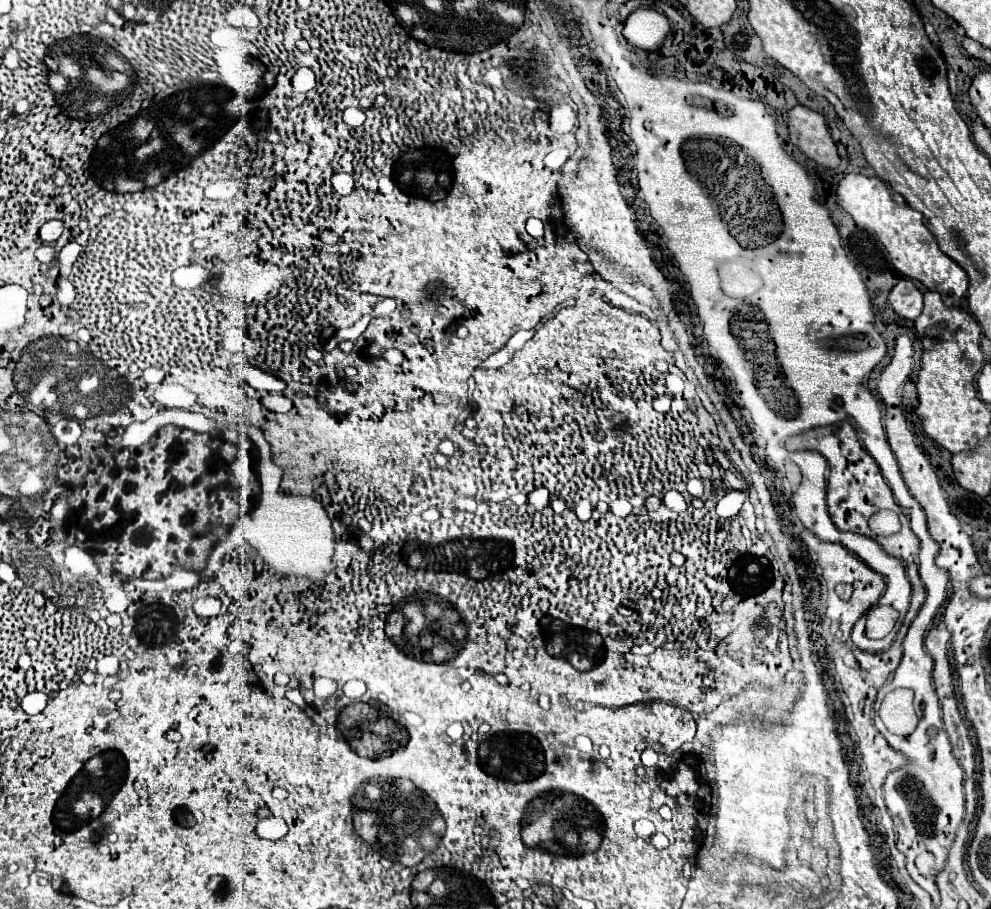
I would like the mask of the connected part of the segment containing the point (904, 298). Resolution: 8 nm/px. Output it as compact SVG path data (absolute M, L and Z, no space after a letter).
M901 279L889 293L889 305L899 317L917 319L923 309L923 295L909 279Z

